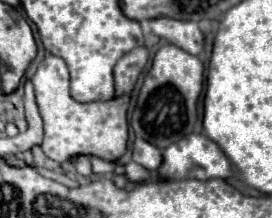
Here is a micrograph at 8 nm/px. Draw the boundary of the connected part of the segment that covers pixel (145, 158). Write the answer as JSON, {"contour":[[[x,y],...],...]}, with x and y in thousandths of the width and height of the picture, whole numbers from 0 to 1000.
{"contour":[[[500,633],[485,679],[485,734],[544,780],[574,780],[588,761],[588,688],[566,661],[544,661],[537,642]]]}

